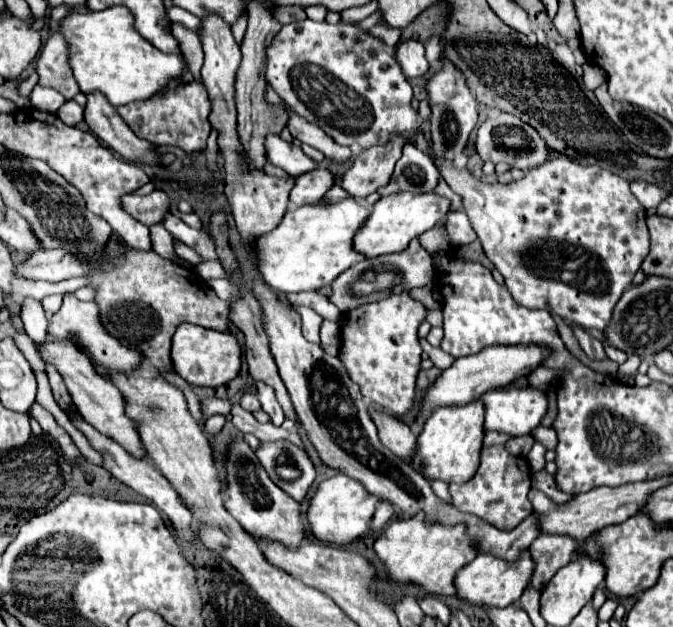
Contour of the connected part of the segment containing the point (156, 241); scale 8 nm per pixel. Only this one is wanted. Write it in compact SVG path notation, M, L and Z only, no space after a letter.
M156 224L150 227L153 250L165 259L172 260L178 257L174 252L173 236L167 232L163 225Z

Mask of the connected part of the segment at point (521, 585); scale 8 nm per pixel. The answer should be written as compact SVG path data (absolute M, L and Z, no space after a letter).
M522 551L520 559L516 563L504 563L502 559L496 559L494 555L480 553L474 561L458 569L454 577L456 597L466 601L468 605L484 605L484 607L508 607L514 601L520 599L522 591L530 583L530 575L534 569L534 561L528 551Z

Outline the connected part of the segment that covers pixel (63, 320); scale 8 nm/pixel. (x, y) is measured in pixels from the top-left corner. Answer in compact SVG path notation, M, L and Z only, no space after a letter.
M66 295L64 303L60 307L60 311L50 319L50 327L48 331L56 337L70 337L72 333L82 341L82 345L94 355L96 361L100 361L104 367L108 367L110 371L118 373L118 371L126 371L132 369L136 365L136 361L140 361L140 353L138 351L130 351L128 347L122 347L116 339L112 339L104 327L100 327L98 321L98 307L94 303L84 303L78 301L74 295Z

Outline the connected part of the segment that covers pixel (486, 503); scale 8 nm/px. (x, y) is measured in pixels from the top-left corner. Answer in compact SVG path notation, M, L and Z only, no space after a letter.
M502 445L484 447L484 455L478 473L464 485L450 485L452 505L464 513L474 513L498 529L510 531L520 521L532 515L532 505L528 501L530 473L524 457L512 457Z

